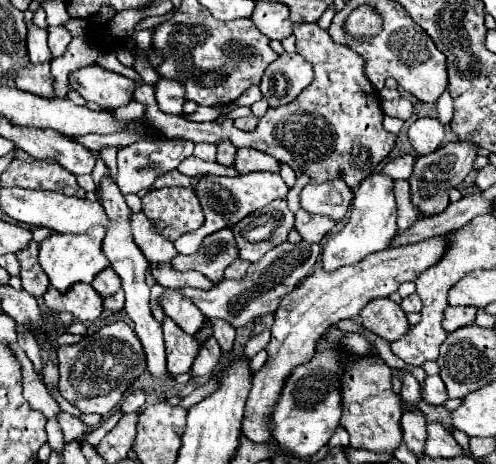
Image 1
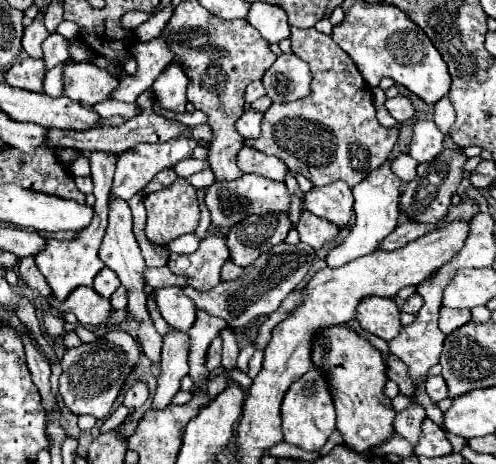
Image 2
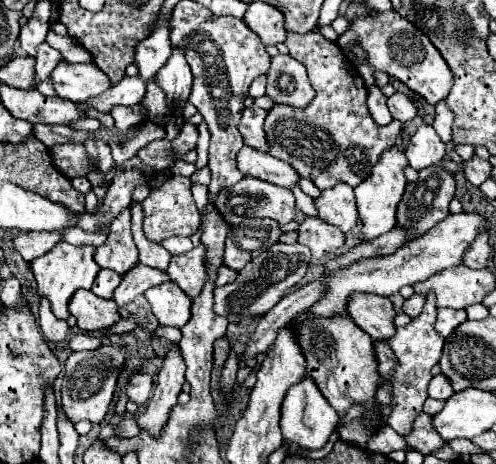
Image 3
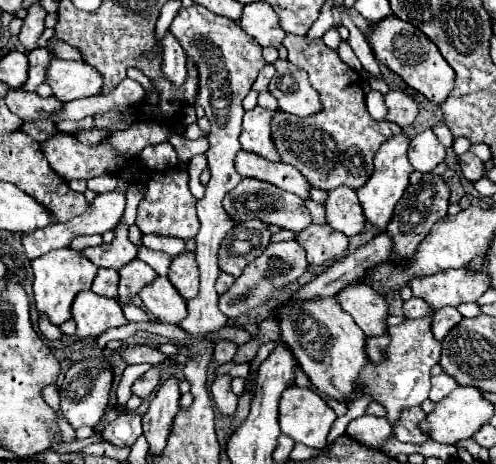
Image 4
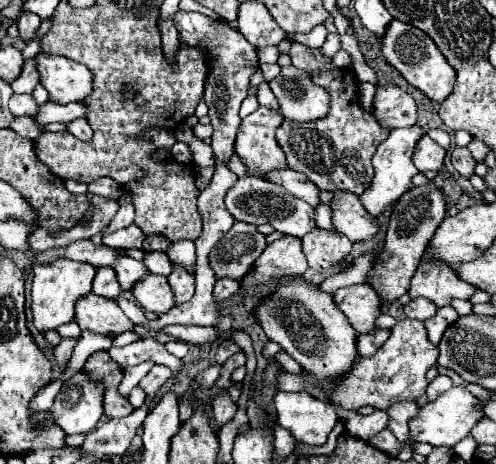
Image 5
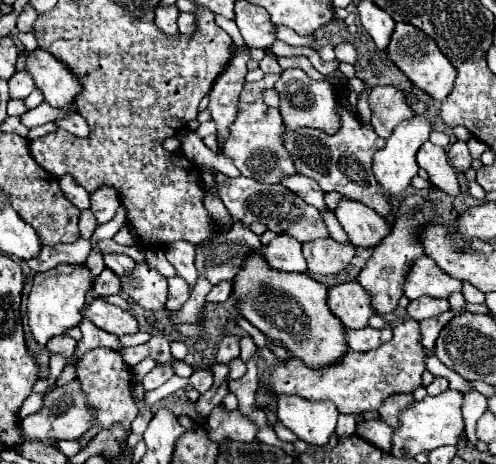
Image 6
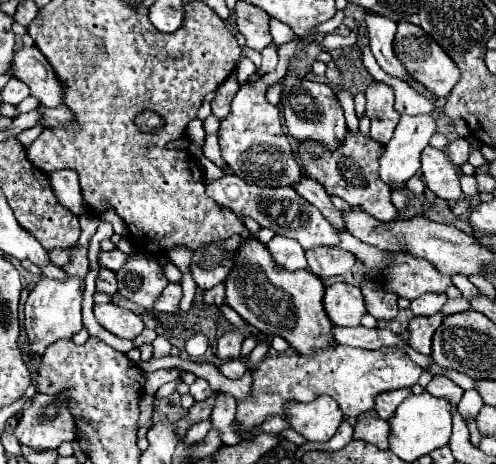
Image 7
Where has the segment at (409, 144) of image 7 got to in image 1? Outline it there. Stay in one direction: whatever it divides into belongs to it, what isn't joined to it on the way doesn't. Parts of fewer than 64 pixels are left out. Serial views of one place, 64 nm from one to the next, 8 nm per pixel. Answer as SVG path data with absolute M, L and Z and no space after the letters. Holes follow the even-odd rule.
M382 172L370 174L354 192L354 200L348 210L348 224L322 248L322 268L326 272L334 272L342 266L358 264L372 252L392 248L392 238L396 236L396 202L392 196L392 178Z

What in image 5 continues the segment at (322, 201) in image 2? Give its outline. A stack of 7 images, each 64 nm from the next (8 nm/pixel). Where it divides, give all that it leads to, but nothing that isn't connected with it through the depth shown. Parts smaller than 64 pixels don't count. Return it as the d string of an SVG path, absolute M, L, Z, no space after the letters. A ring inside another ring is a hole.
M336 190L330 208L332 208L334 230L348 236L352 242L368 240L378 232L376 220L368 216L356 194L346 190Z

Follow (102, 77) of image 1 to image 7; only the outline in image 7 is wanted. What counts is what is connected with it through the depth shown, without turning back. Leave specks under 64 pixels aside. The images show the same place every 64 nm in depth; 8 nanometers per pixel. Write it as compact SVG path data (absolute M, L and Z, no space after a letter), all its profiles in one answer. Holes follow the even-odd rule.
M36 46L22 48L14 54L12 72L16 78L28 82L32 96L36 96L44 106L56 108L64 104L64 84L58 80L52 64Z

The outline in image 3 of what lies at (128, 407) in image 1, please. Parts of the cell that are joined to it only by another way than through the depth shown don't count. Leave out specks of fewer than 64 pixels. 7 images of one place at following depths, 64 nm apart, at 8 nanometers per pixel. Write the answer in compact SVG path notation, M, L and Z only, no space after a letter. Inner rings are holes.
M136 374L132 376L128 388L126 388L128 400L136 402L138 406L144 406L152 394L152 376L148 374Z

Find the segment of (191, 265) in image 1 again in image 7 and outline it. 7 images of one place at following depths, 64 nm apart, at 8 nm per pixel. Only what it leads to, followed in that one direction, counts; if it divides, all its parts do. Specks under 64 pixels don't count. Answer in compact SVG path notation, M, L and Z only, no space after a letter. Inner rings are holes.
M170 282L170 284L164 288L160 300L156 302L156 310L160 310L160 312L168 312L168 314L174 314L174 312L178 312L180 300L182 300L182 286L180 286L178 282L176 282L176 284Z

